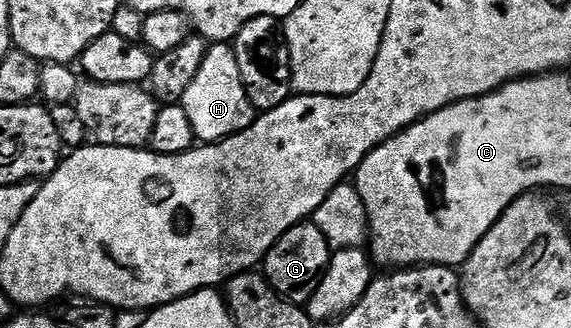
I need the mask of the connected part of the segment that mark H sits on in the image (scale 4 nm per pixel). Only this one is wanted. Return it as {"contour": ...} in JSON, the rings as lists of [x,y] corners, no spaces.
{"contour":[[[212,43],[208,46],[208,54],[202,59],[202,65],[198,67],[198,73],[184,92],[182,104],[186,111],[186,119],[190,119],[190,127],[194,127],[194,135],[197,142],[215,143],[224,141],[227,137],[238,135],[246,131],[256,122],[258,110],[250,103],[246,95],[246,87],[242,83],[242,75],[238,71],[238,59],[236,50],[228,43]]]}

